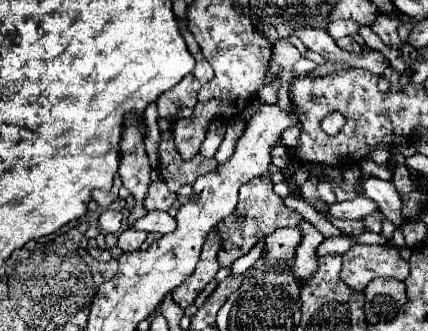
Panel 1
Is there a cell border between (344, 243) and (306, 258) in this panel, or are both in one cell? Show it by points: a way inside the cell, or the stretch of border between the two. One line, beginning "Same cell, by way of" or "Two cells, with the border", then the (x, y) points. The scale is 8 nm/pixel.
Two cells, with the border (318, 257), (317, 249), (319, 248), (319, 245), (321, 245), (321, 243), (323, 243), (323, 241), (326, 239)

